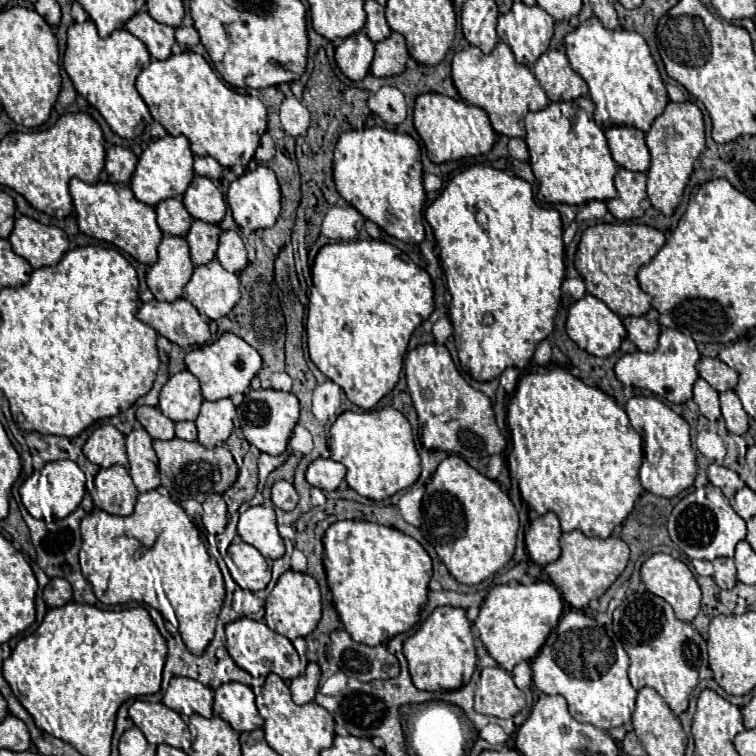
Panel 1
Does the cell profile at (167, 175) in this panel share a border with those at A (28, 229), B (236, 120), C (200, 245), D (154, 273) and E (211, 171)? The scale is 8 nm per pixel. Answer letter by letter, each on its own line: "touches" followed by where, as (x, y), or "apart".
A: apart
B: touches (187, 139)
C: apart
D: apart
E: touches (193, 165)

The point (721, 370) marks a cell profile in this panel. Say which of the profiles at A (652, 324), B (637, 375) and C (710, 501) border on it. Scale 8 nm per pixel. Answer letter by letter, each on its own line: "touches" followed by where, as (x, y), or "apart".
A: apart
B: touches (695, 366)
C: apart

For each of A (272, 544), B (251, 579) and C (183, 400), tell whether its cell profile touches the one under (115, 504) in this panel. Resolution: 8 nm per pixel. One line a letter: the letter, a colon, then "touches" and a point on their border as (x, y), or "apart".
A: apart
B: apart
C: apart

